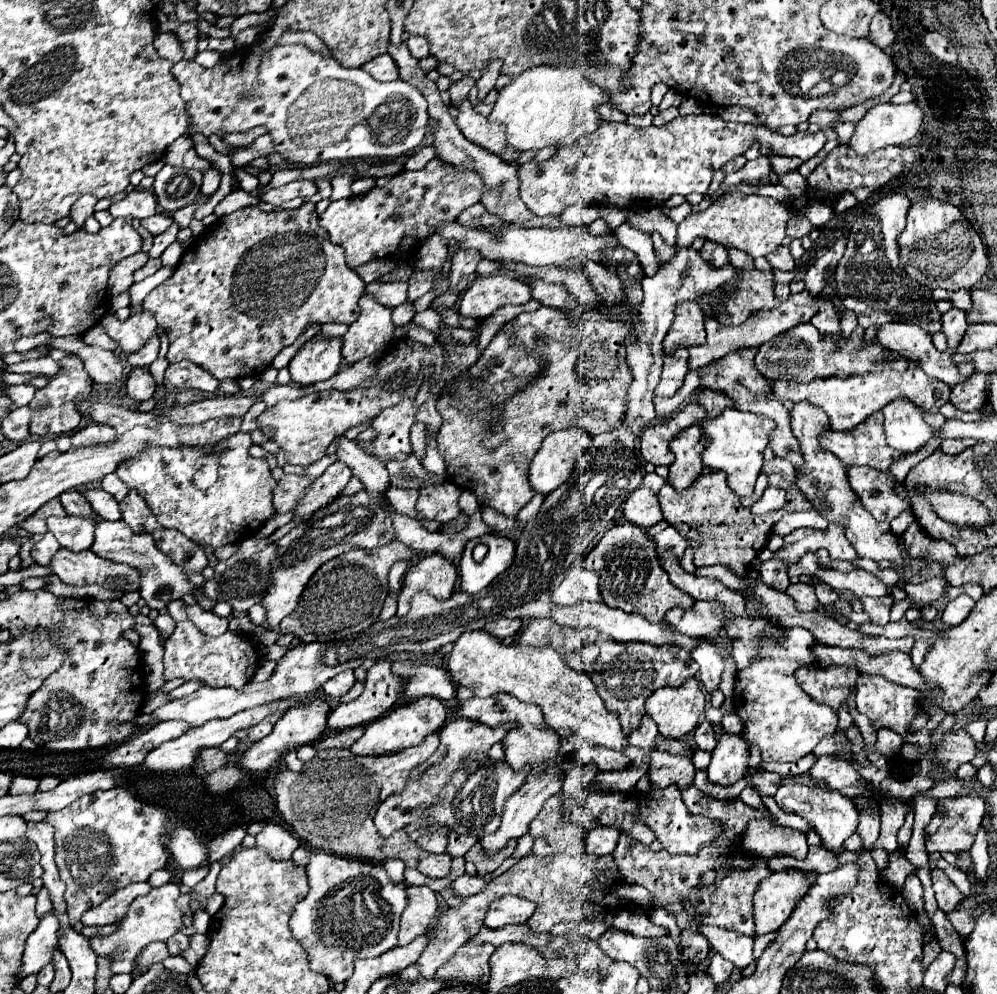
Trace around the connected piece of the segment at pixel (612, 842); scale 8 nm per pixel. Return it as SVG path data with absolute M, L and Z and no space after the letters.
M599 826L599 828L593 828L585 836L585 846L587 846L589 854L605 856L605 854L611 854L615 850L617 840L619 840L619 830L617 828Z

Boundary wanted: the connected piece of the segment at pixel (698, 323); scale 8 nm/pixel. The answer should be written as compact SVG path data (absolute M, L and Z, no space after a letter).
M681 302L675 308L675 320L663 340L663 350L673 352L679 346L705 344L705 318L697 302Z

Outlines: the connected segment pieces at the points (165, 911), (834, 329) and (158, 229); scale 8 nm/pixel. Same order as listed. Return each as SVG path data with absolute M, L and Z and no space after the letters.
M173 882L153 888L147 896L137 896L135 902L129 906L127 916L119 922L121 924L119 930L105 938L99 938L99 936L91 938L91 948L97 954L105 954L113 958L113 974L129 974L133 970L133 958L139 954L141 948L157 940L165 942L175 932L179 932L179 928L185 924L185 912L177 904L179 896L181 896L179 886Z
M821 306L821 310L813 316L811 322L821 330L821 334L833 334L833 336L841 334L839 320L837 320L835 310L831 306Z
M155 214L155 216L149 216L149 218L141 220L141 226L147 228L153 236L157 236L157 234L165 232L165 230L171 226L171 222L173 222L173 220L171 220L169 216L165 216L165 214Z

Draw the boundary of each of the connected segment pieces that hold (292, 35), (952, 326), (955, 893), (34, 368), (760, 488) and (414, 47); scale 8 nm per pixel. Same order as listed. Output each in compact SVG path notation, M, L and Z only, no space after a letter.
M285 32L281 36L279 44L305 44L309 50L313 50L313 52L317 52L321 56L329 56L331 58L329 48L313 32Z
M951 308L949 312L945 312L941 316L941 330L947 336L947 346L953 350L957 348L957 344L963 340L963 334L967 330L967 322L965 322L965 312Z
M935 868L931 872L933 876L933 890L935 890L935 896L937 896L937 904L943 912L951 912L959 900L963 898L963 894L959 892L959 888L947 878L947 874L939 868Z
M45 356L39 360L27 360L25 364L13 364L5 368L5 372L43 372L45 376L53 376L59 370L61 370L61 364L55 362L51 356Z
M761 472L756 480L753 494L751 496L742 498L745 498L746 501L756 502L762 496L767 486L768 486L768 478L764 473Z
M413 34L413 36L409 36L409 40L405 44L407 44L409 52L413 54L413 58L425 58L425 56L429 56L429 40L425 40L423 36Z

